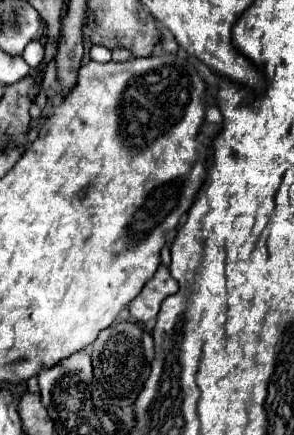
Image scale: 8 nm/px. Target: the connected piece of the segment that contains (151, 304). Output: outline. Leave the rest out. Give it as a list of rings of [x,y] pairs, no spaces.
[[[159,266],[155,276],[143,286],[143,290],[137,294],[137,298],[129,304],[129,312],[133,320],[137,322],[147,322],[153,320],[159,312],[161,302],[177,292],[177,282],[171,276],[167,266]]]

